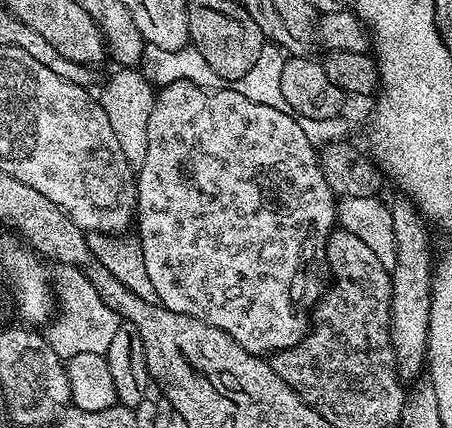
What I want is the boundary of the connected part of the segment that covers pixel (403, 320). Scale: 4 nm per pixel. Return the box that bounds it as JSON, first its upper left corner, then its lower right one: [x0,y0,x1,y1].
[390,201,434,382]

